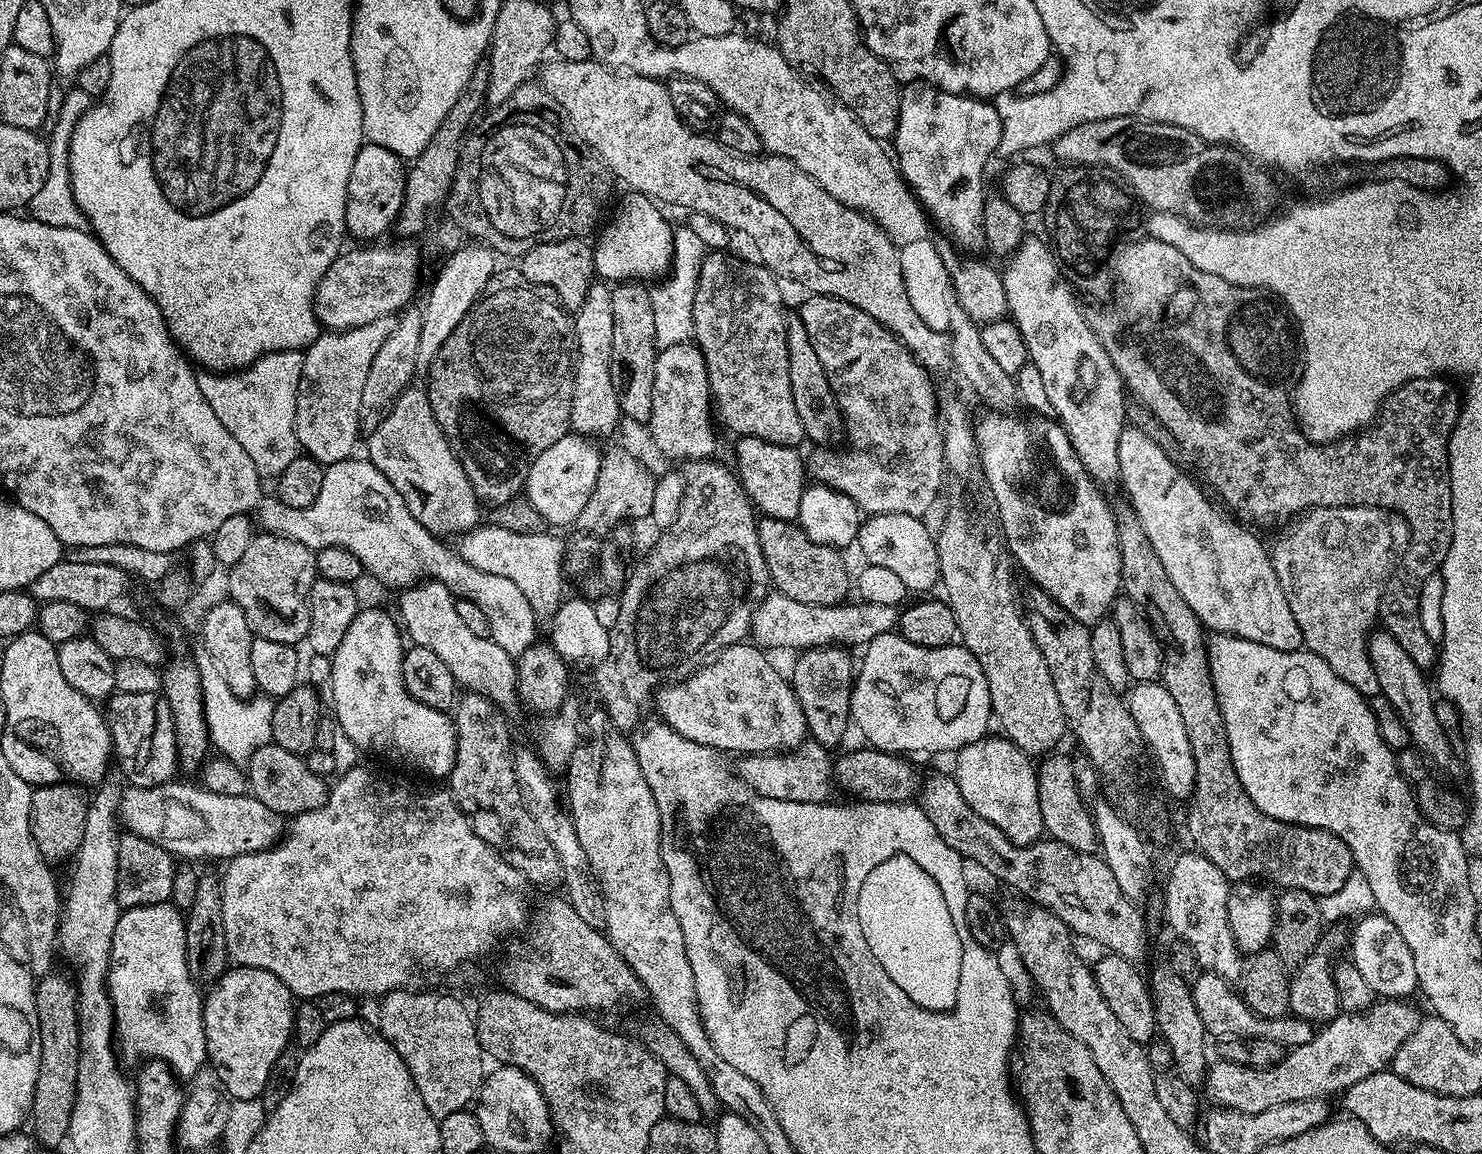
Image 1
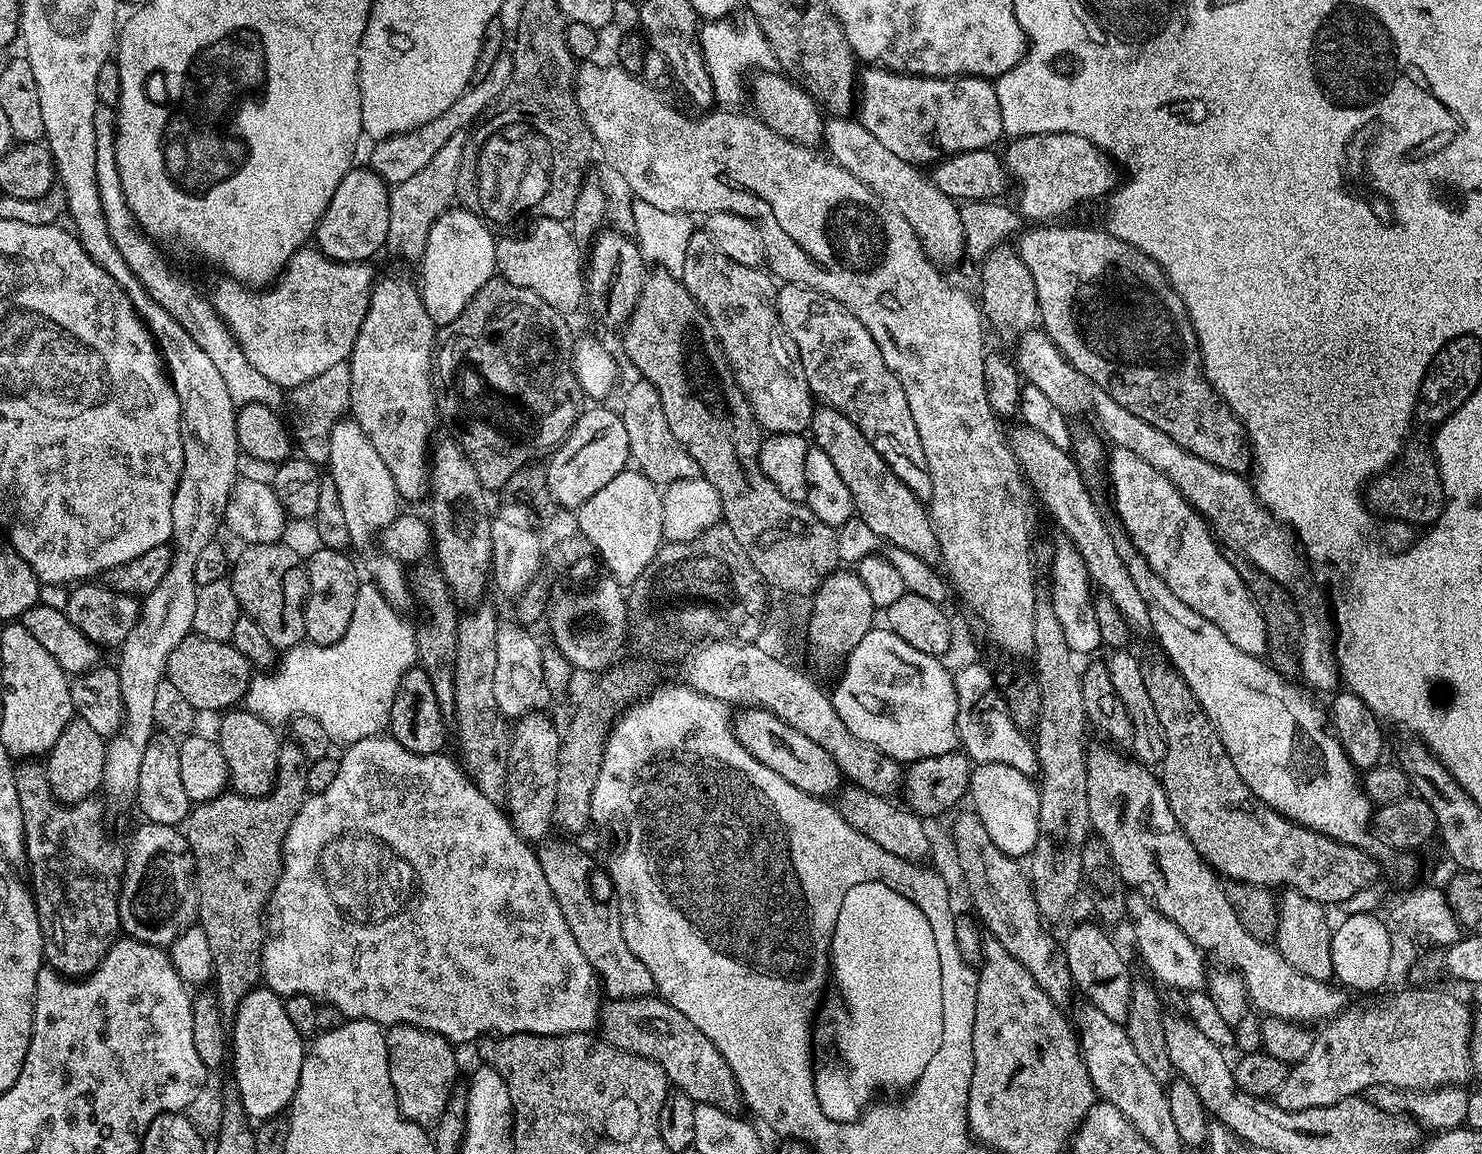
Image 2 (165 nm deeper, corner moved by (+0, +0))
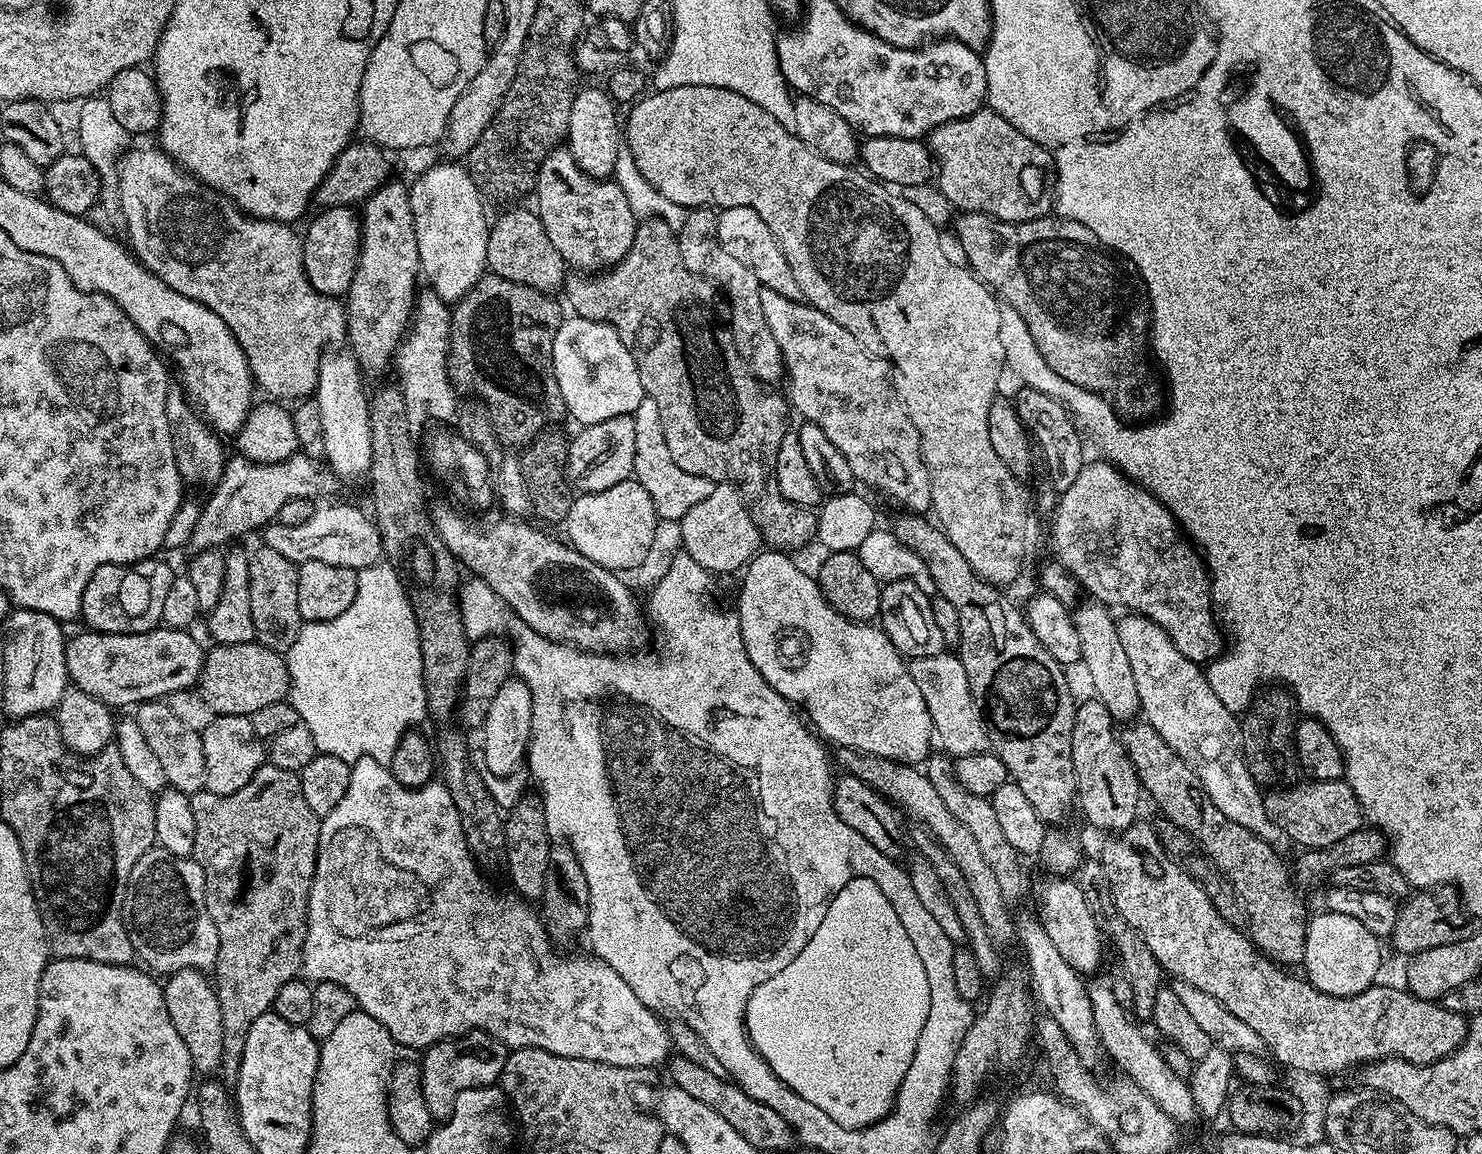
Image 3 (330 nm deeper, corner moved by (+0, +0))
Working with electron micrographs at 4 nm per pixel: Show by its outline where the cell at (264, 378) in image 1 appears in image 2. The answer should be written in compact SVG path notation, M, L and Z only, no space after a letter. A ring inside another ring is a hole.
M97 107L94 114L94 134L96 135L96 177L98 178L98 194L102 198L102 214L106 214L106 226L110 226L110 238L114 238L114 246L122 253L126 266L134 272L134 278L142 282L146 294L202 346L203 352L214 361L222 378L226 382L226 390L230 390L230 398L237 406L250 403L264 404L266 407L279 409L282 390L270 378L264 378L250 366L246 354L240 348L240 343L232 337L232 331L224 325L224 320L212 305L211 299L206 298L188 280L183 280L170 265L164 261L164 256L159 252L157 241L145 234L126 200L122 190L122 178L118 174L116 161L116 114L111 107Z

